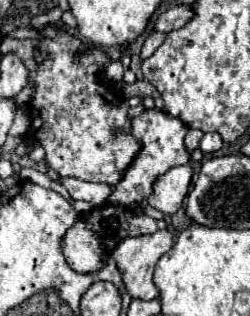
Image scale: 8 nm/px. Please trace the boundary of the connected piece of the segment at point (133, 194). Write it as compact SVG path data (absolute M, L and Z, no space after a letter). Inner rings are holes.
M145 109L141 115L131 119L129 133L133 135L135 141L141 143L141 149L131 161L131 165L125 169L121 181L113 185L113 193L109 195L109 201L107 201L111 205L121 205L121 207L131 207L133 203L147 205L149 193L153 193L153 181L157 181L157 177L167 173L171 167L185 165L189 161L189 153L185 151L185 145L183 145L187 125L175 117L169 117L163 111Z

